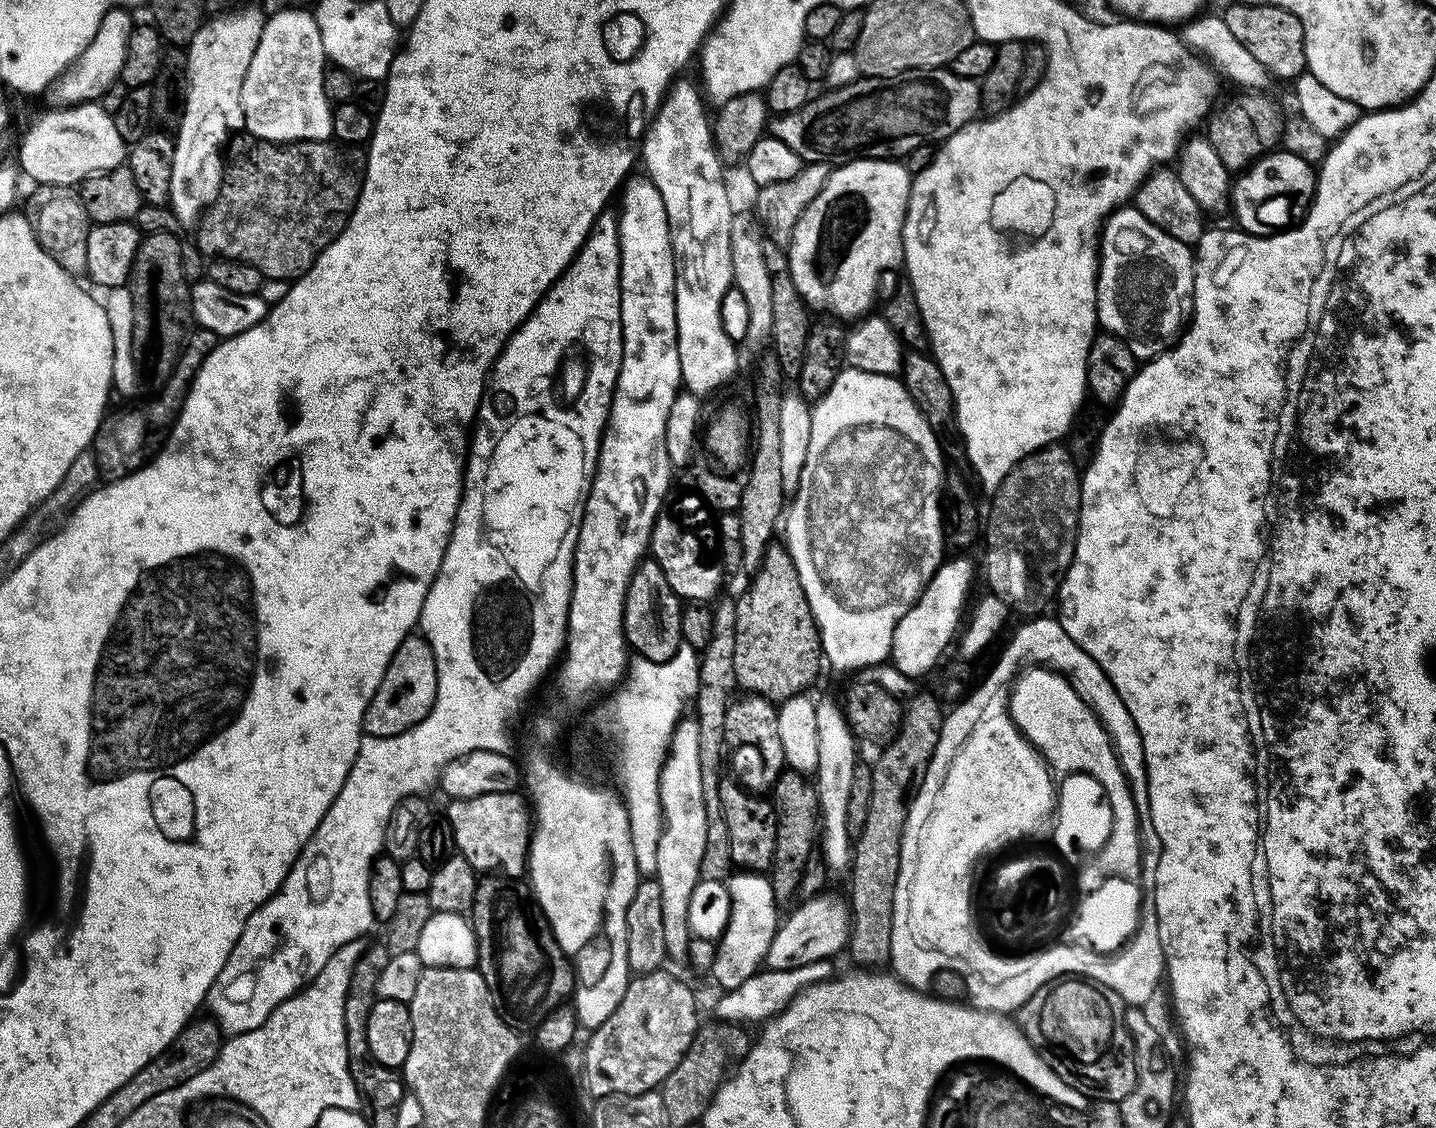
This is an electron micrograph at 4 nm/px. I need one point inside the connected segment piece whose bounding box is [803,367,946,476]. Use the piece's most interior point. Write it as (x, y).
(856, 399)

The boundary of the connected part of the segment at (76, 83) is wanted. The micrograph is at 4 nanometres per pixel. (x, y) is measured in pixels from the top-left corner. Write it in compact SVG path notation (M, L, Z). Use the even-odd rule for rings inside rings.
M113 10L104 15L98 34L94 34L90 46L86 46L75 64L55 81L57 105L71 106L99 101L104 92L119 81L122 62L126 62L126 42L134 27L132 15L128 10Z

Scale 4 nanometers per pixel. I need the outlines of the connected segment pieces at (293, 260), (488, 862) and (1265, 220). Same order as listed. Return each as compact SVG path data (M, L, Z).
M255 138L245 139L245 144L240 144L236 148L236 153L226 160L224 170L224 181L220 183L220 193L216 200L206 209L198 221L200 233L196 236L196 244L208 255L208 258L223 258L226 260L241 260L250 266L254 266L269 281L288 280L295 282L301 276L305 276L309 270L315 266L316 260L326 250L326 246L333 244L342 234L342 230L347 226L352 212L356 208L356 202L360 199L360 188L364 185L364 172L352 165L352 160L347 156L345 149L339 143L327 140L289 140L287 144L279 144L273 140L257 140Z
M519 791L480 794L477 797L449 799L446 819L452 828L456 852L470 862L477 873L488 874L496 864L500 852L501 869L508 870L515 860L522 861L529 851L534 820L530 815L530 804Z
M1287 150L1269 152L1267 156L1260 157L1243 174L1235 177L1234 187L1230 193L1230 204L1234 212L1236 208L1236 220L1240 223L1237 225L1250 236L1267 236L1287 229L1293 223L1292 216L1298 215L1299 217L1312 204L1317 181L1317 169L1302 158L1298 158L1298 154Z

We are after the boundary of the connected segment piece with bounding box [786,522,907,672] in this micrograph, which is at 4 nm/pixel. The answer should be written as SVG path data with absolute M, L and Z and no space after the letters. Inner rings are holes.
M805 523L802 536L792 536L786 540L786 547L792 553L792 561L798 570L798 578L802 582L802 590L806 590L806 598L810 602L812 616L816 627L820 630L820 646L822 656L840 672L852 672L855 668L868 668L871 664L880 664L892 655L892 639L896 623L907 614L900 606L880 606L880 608L860 608L860 614L844 614L844 610L822 590L818 576L812 572L810 544L814 542L814 525Z

